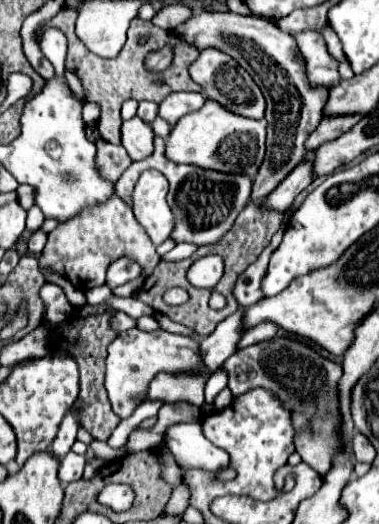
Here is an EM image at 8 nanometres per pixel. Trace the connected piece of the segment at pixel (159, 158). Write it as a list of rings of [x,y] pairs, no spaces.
[[[155,138],[153,156],[141,160],[141,162],[133,162],[125,170],[125,174],[117,180],[115,192],[129,204],[129,196],[133,192],[133,184],[137,182],[139,174],[147,168],[157,168],[169,180],[167,202],[175,214],[175,230],[173,230],[171,238],[175,242],[191,242],[197,246],[217,244],[217,240],[221,240],[221,236],[225,236],[225,232],[229,232],[229,228],[233,226],[233,220],[249,202],[251,178],[247,174],[223,174],[223,172],[213,172],[213,170],[205,170],[205,168],[197,168],[197,166],[177,166],[165,156],[163,150],[165,148],[161,146],[161,138]]]

